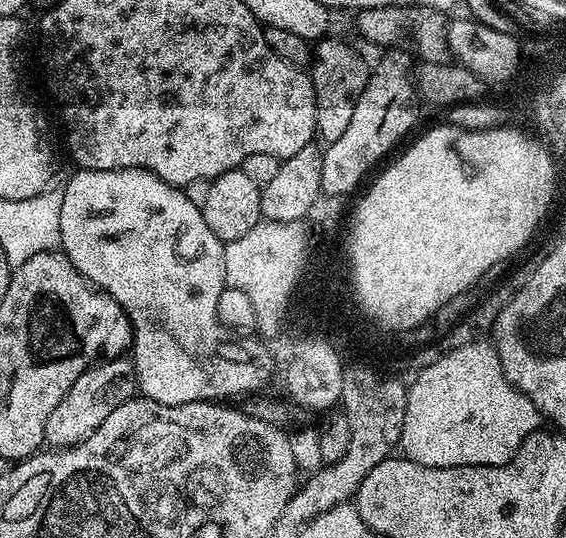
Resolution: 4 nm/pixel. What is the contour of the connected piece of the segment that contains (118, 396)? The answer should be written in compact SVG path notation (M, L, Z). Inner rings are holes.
M107 359L102 363L96 363L90 369L79 376L77 383L69 387L69 391L53 407L53 415L45 419L45 431L43 432L46 444L52 450L70 449L73 445L80 445L117 407L121 407L126 401L136 396L135 366L127 359Z

